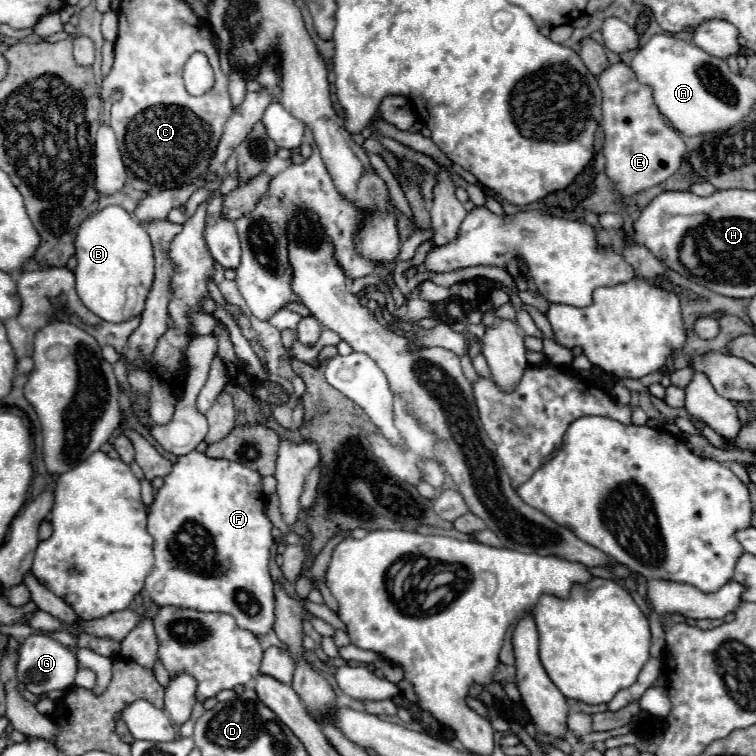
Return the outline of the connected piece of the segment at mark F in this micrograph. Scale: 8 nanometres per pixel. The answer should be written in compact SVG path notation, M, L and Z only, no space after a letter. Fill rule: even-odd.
M196 450L190 454L178 456L174 466L172 466L172 472L168 476L164 476L164 484L156 492L156 498L154 498L152 506L148 508L148 532L154 538L154 568L146 578L144 590L154 604L158 604L158 606L182 606L182 608L192 608L192 610L200 610L200 612L226 612L226 614L234 616L234 620L240 628L250 630L254 636L264 636L274 628L276 600L274 600L274 584L272 584L270 570L268 570L268 558L270 558L270 548L274 544L274 538L272 538L272 522L266 516L266 506L264 506L262 476L256 470L244 468L244 464L240 464L240 462L208 458L206 454L200 454Z

